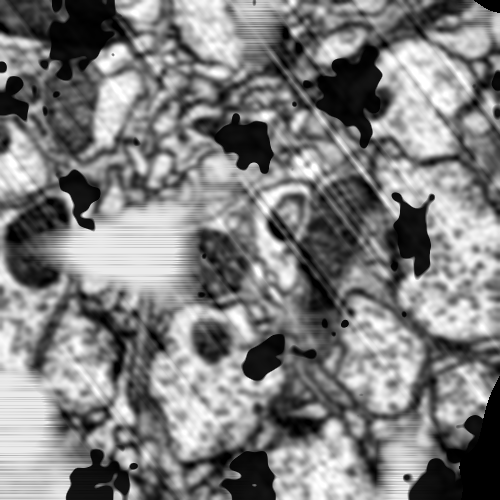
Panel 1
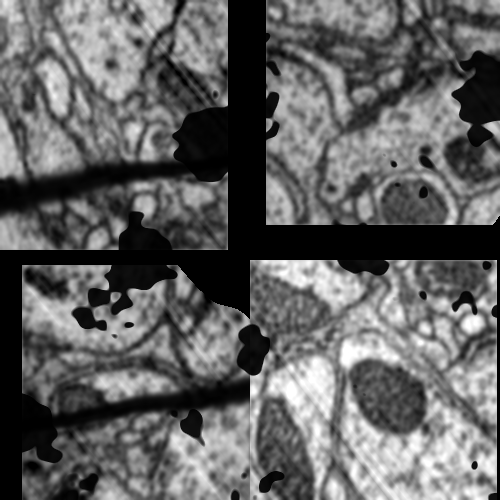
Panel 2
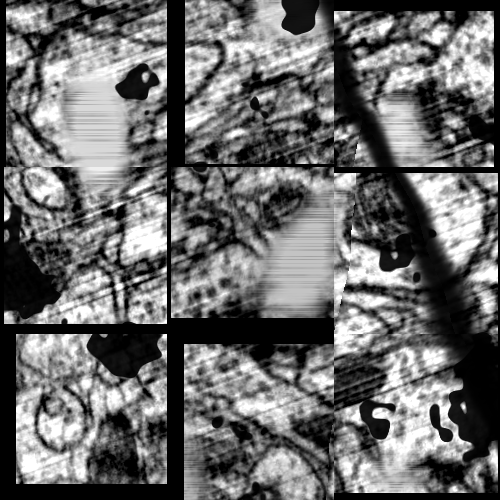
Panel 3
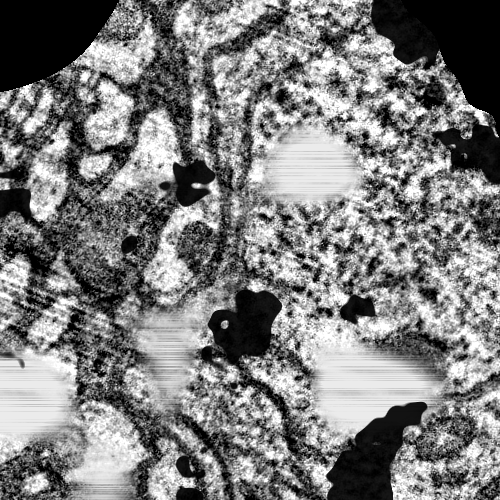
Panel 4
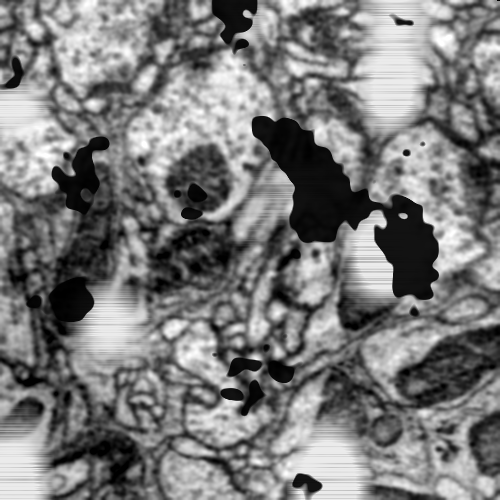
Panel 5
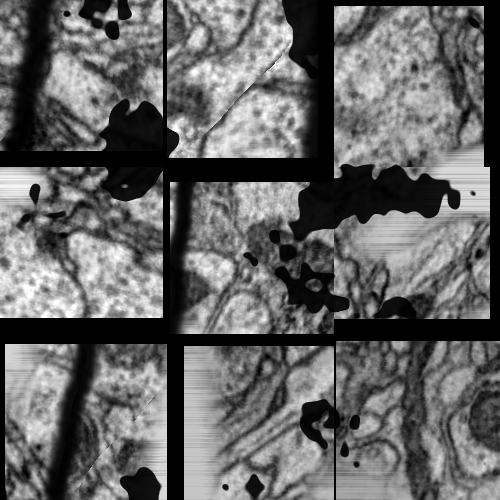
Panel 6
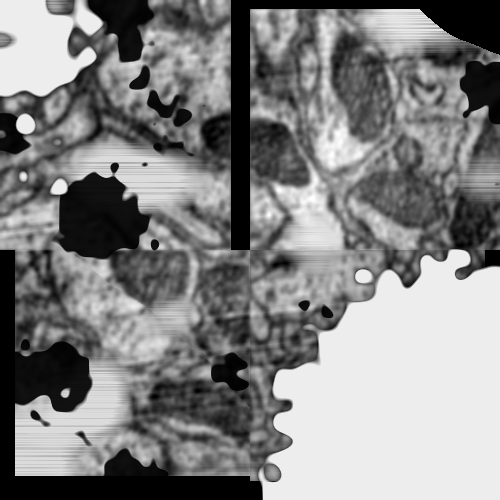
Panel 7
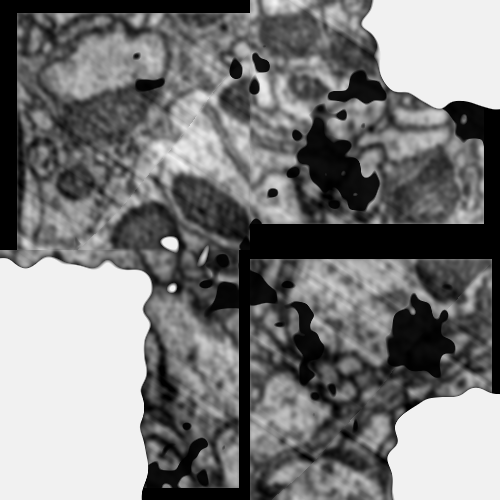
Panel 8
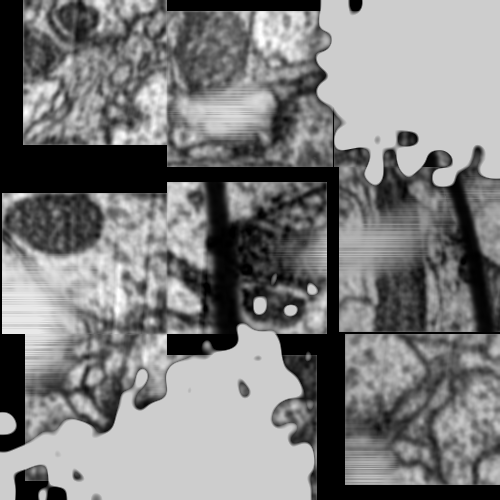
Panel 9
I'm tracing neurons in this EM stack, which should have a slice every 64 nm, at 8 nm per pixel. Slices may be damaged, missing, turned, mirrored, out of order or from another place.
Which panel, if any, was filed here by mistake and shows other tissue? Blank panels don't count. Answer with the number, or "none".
4

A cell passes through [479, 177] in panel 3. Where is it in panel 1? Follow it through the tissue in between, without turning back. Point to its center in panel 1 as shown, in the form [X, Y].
[201, 493]

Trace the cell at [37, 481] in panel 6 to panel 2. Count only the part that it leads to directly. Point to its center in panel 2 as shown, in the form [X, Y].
[130, 437]

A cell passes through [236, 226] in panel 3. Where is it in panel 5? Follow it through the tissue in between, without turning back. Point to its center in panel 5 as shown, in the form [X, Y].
[171, 328]

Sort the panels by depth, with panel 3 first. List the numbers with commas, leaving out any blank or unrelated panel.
3, 7, 5, 1, 9, 2, 8, 6

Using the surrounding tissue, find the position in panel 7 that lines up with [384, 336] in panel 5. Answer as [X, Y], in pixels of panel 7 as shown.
[317, 140]

